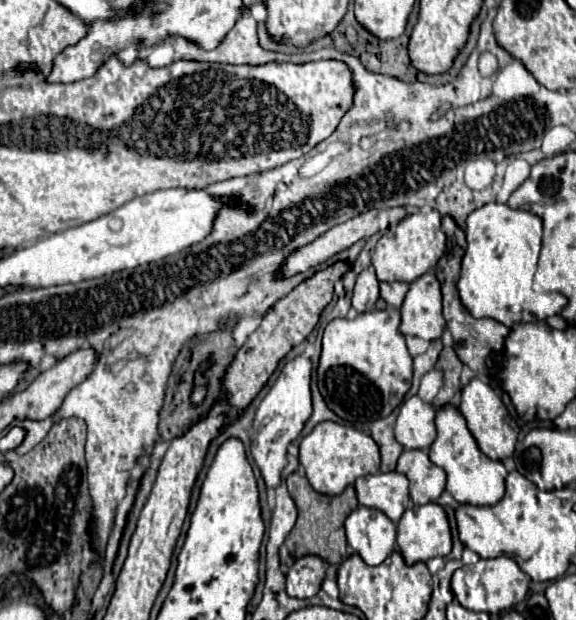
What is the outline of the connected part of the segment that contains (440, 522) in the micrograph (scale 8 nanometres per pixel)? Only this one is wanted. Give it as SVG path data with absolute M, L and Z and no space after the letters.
M436 502L408 508L400 518L398 548L408 564L448 556L452 550L452 534L444 508Z

